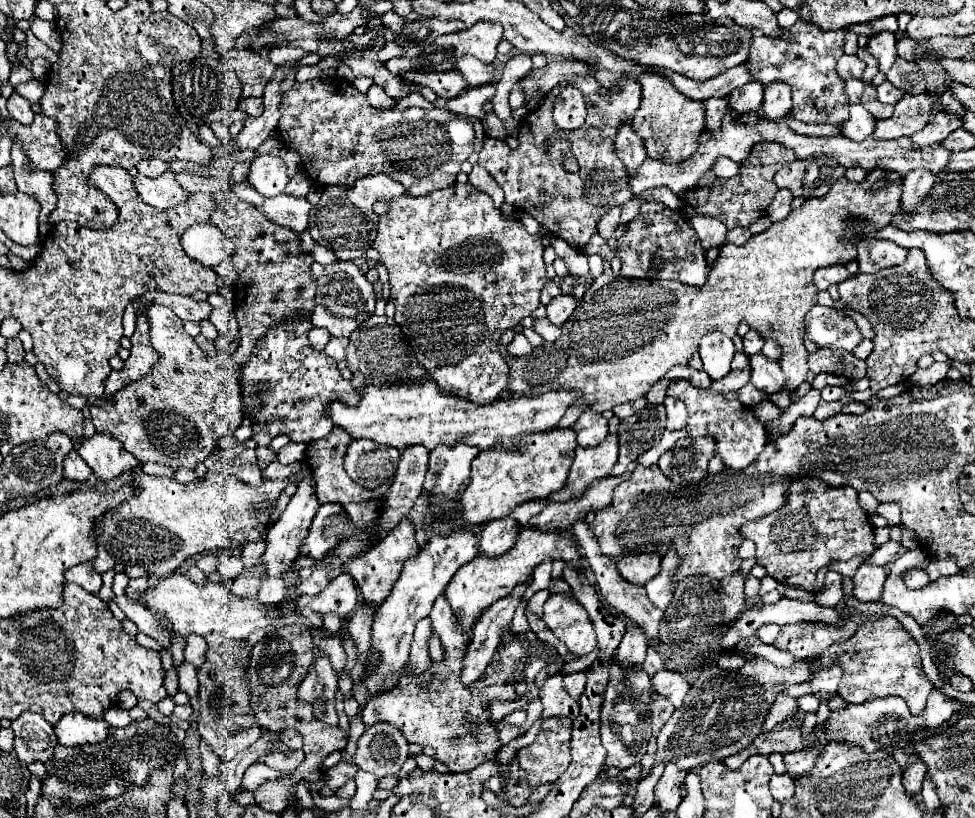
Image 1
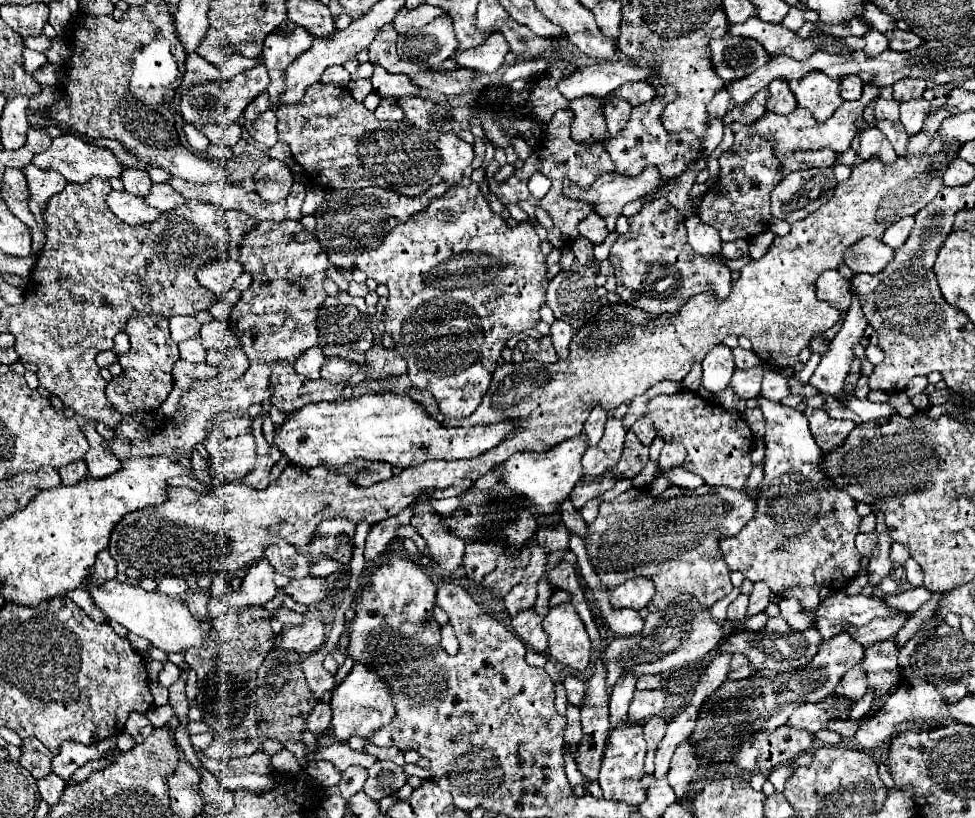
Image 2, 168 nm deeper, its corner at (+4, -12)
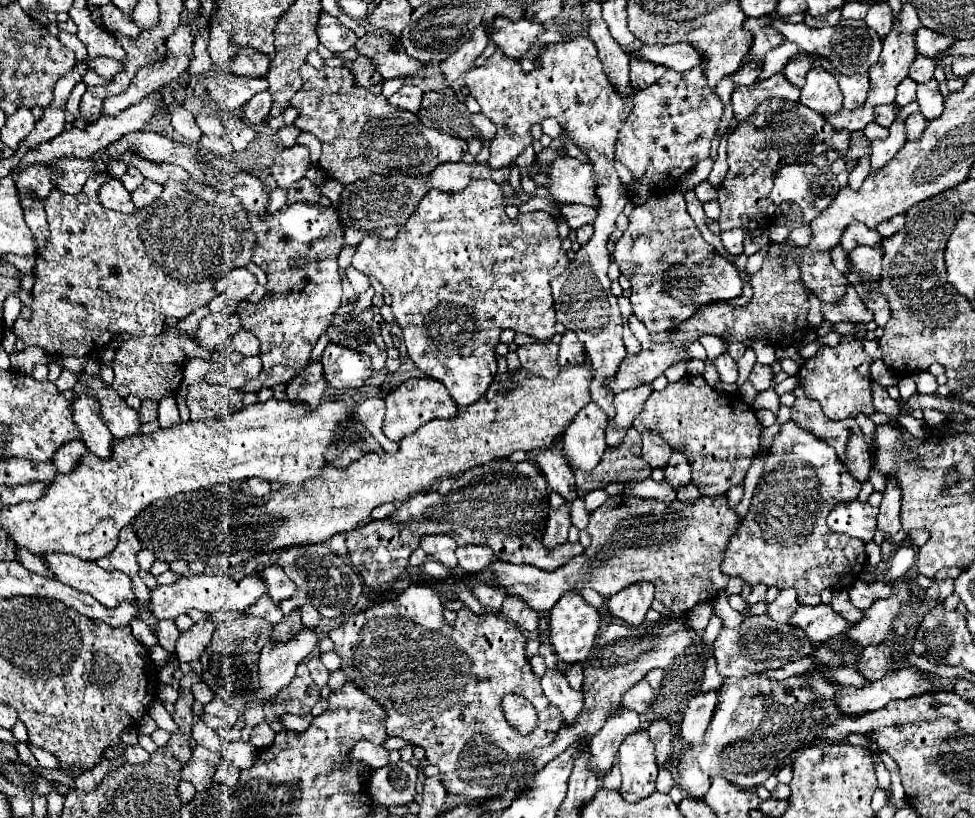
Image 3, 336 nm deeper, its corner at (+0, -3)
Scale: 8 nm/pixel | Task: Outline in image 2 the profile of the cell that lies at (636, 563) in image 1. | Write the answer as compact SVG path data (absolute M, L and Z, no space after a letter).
M634 578L626 584L620 584L610 592L610 604L612 608L630 608L630 610L642 610L654 596L654 582L650 578Z

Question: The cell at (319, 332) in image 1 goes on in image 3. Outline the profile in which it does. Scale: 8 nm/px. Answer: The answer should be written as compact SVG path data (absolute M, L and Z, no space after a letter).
M320 359L310 361L290 383L286 385L286 395L290 401L304 401L310 407L316 407L322 401L322 393L326 391L328 381L324 377L324 369Z

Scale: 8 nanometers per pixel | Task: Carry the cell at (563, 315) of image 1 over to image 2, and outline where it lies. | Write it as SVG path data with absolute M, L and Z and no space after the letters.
M556 320L552 324L552 344L556 348L556 354L560 360L566 360L568 350L570 350L570 342L572 342L572 328L564 322L564 320Z

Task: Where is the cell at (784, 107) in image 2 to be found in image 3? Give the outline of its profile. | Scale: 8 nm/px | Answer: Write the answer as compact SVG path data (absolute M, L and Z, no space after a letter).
M800 51L800 53L798 53L798 59L790 59L782 73L786 75L786 79L788 79L794 87L802 89L802 87L804 87L806 71L810 71L810 67L806 67L806 53Z

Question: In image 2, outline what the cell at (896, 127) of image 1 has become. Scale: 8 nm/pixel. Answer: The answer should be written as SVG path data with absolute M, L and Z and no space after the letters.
M916 98L900 104L900 120L908 134L916 134L922 128L924 118L928 114L930 114L930 102L924 98Z

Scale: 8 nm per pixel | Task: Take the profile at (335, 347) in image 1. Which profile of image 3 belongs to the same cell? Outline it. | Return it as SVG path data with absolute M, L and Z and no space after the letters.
M330 343L322 353L324 375L332 387L362 387L370 377L370 357Z

